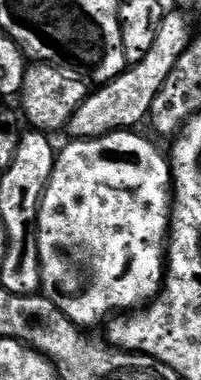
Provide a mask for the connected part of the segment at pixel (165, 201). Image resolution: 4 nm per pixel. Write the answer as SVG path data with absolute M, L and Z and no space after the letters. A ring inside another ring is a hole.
M134 129L113 131L111 135L101 135L98 139L76 139L67 142L67 147L57 152L45 195L42 196L36 222L36 248L41 263L41 279L50 279L50 287L54 287L54 271L58 271L58 267L54 267L50 259L54 259L54 251L65 256L66 271L77 275L80 287L77 291L73 291L71 299L64 298L66 303L57 304L67 319L82 329L96 326L101 319L109 320L115 313L130 313L149 304L158 298L164 286L164 276L168 270L168 236L172 230L172 168L169 158L163 152L161 155L144 136L137 135L138 133Z

